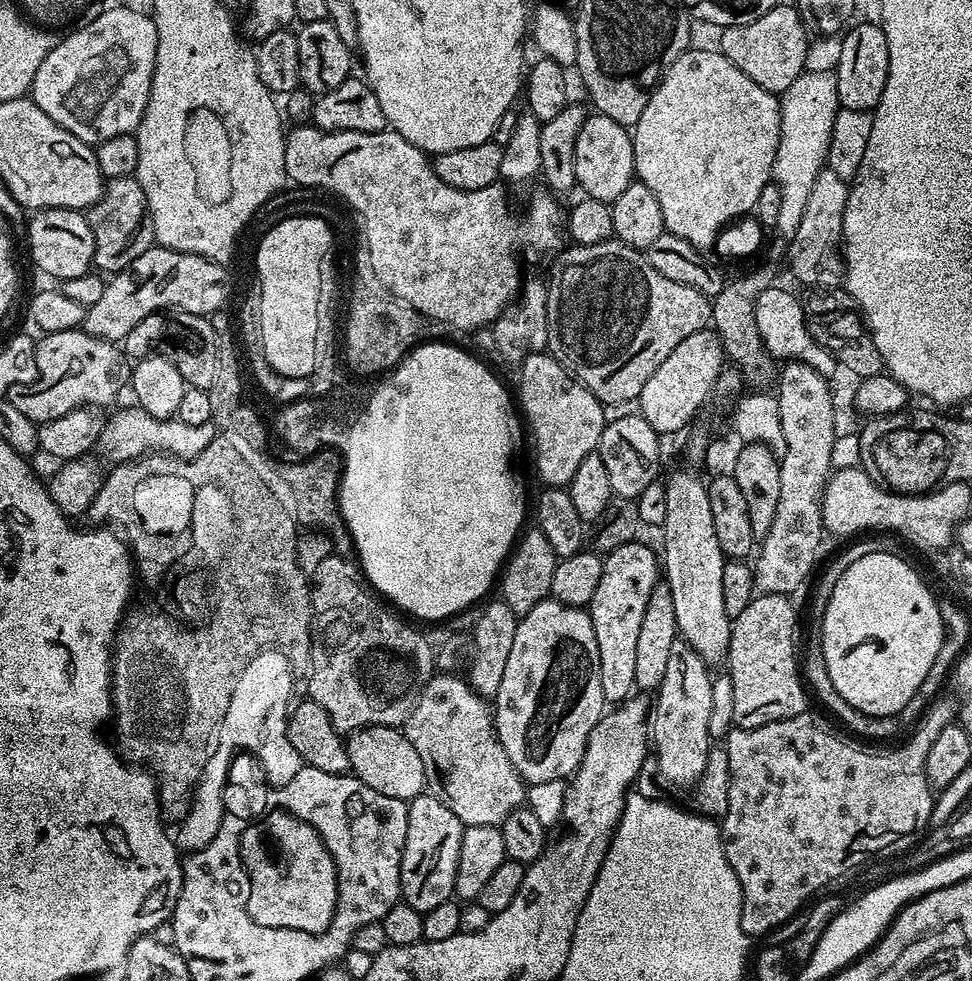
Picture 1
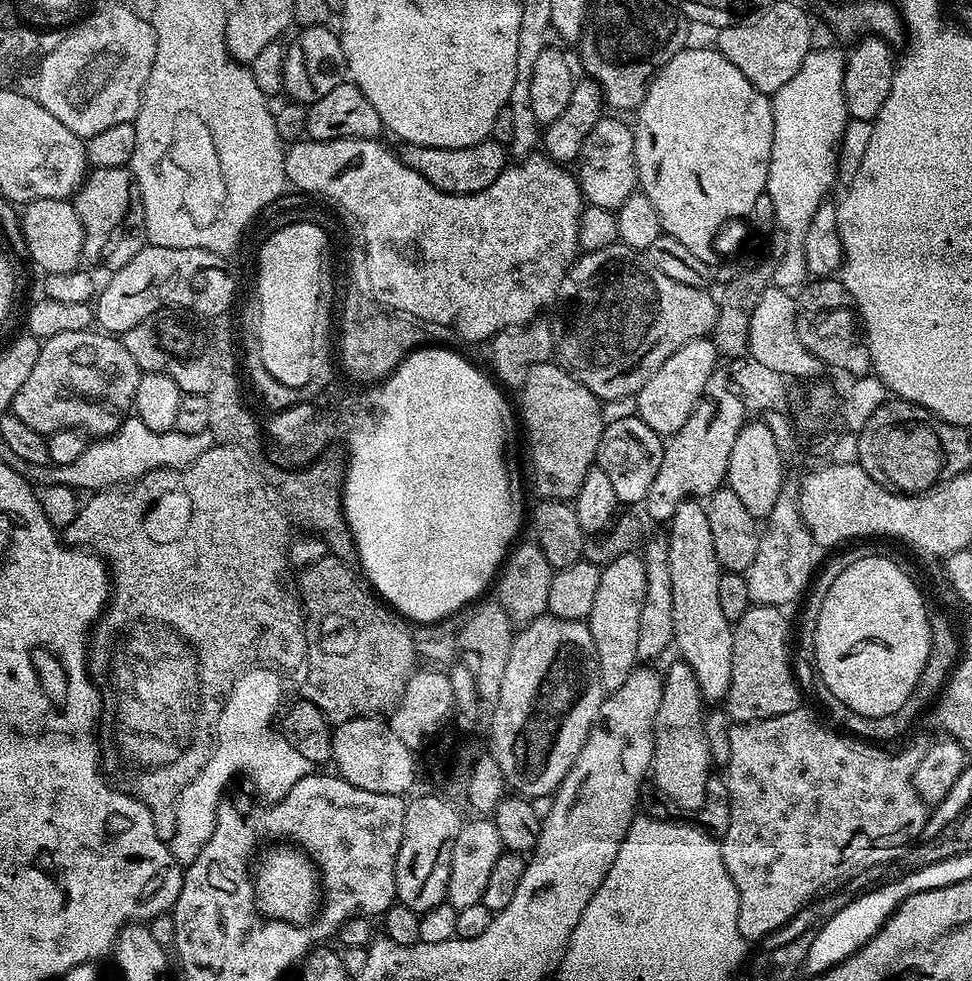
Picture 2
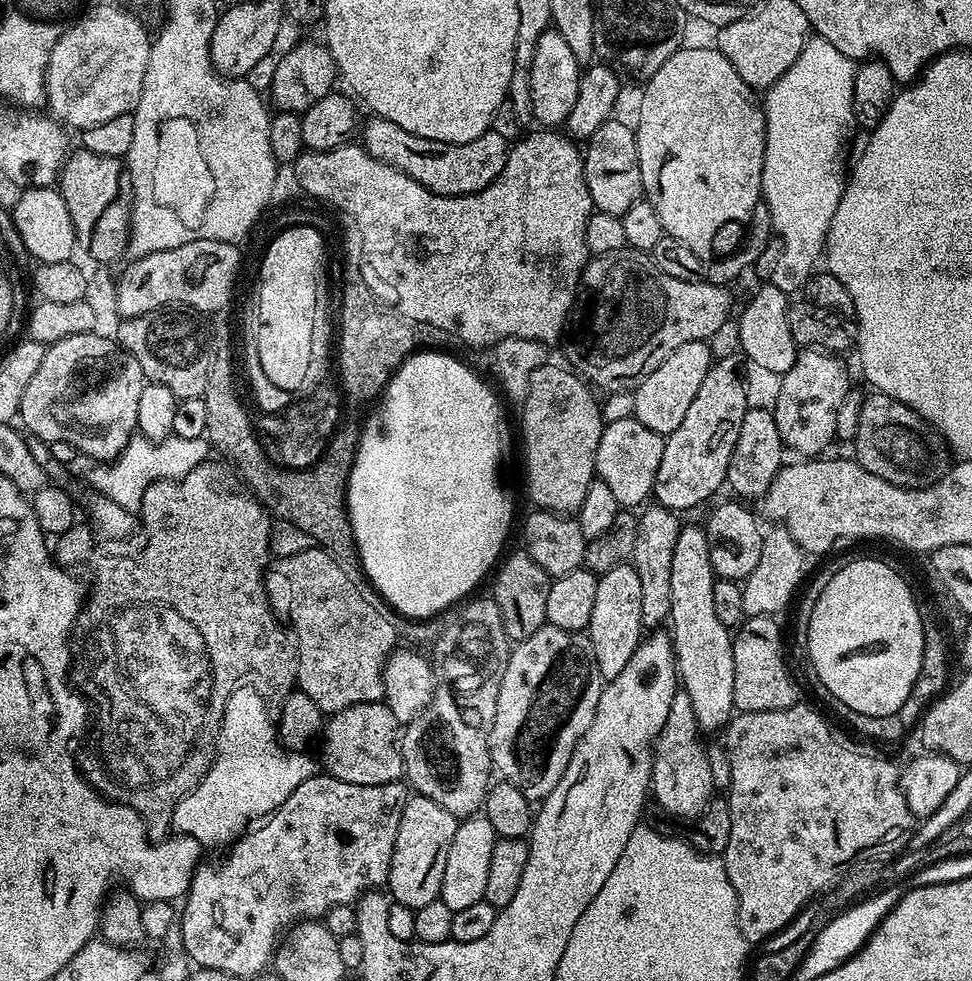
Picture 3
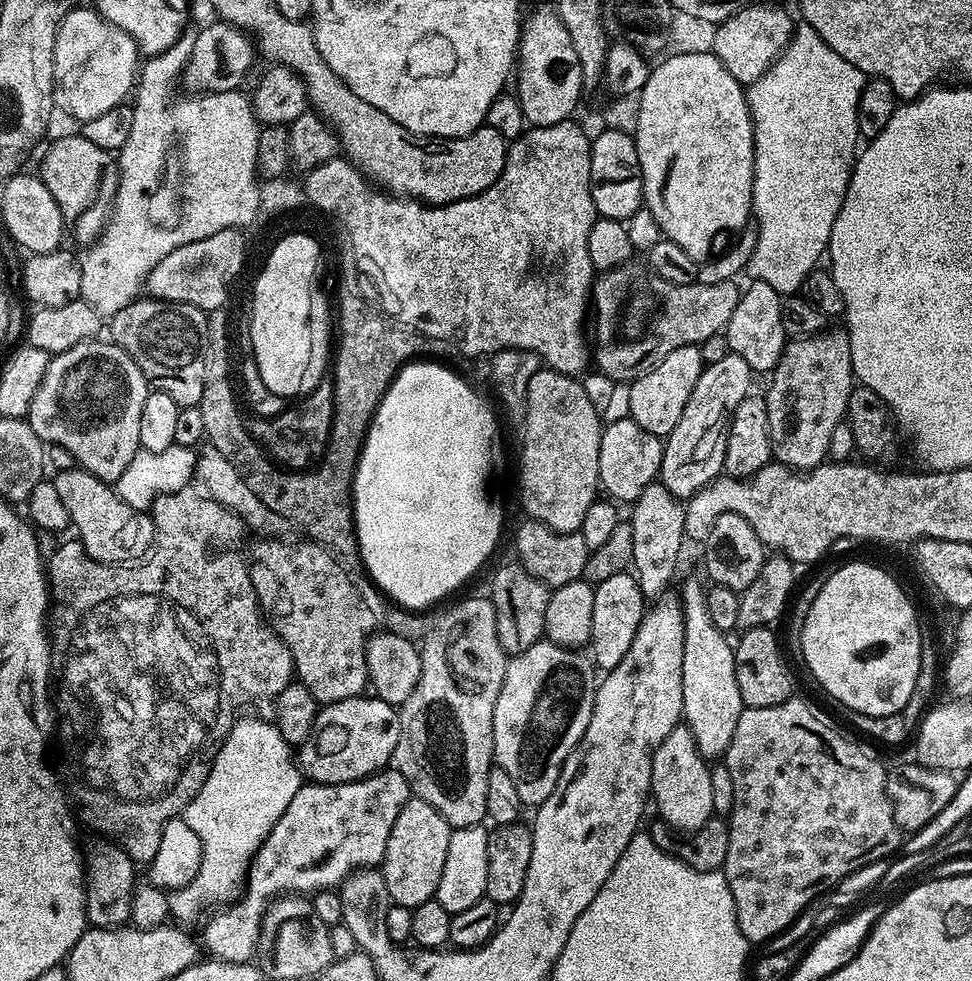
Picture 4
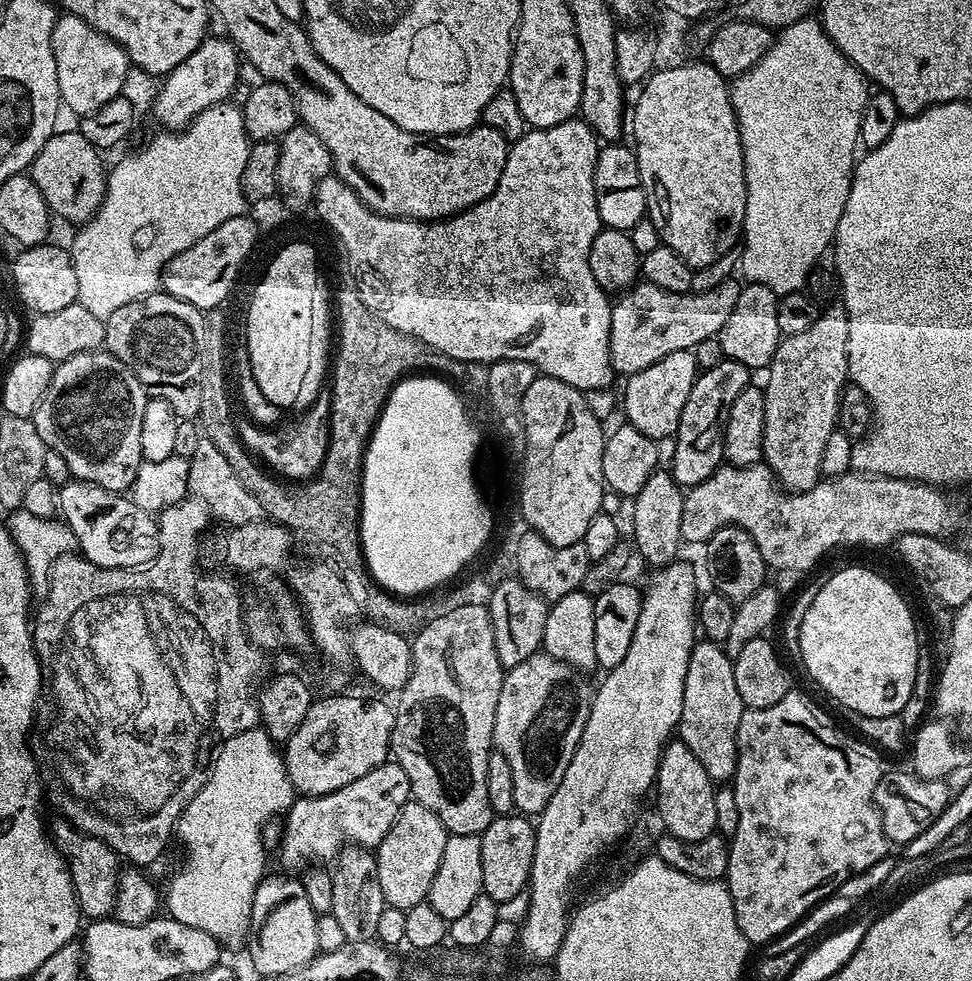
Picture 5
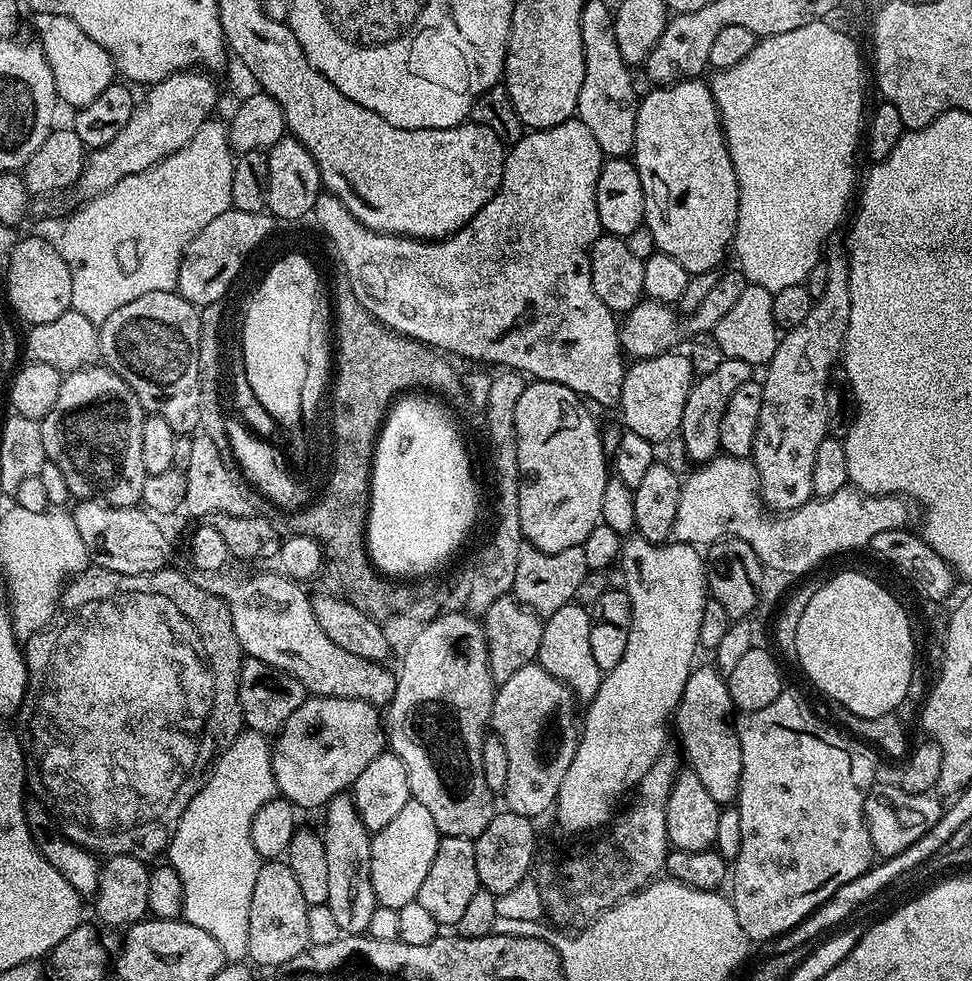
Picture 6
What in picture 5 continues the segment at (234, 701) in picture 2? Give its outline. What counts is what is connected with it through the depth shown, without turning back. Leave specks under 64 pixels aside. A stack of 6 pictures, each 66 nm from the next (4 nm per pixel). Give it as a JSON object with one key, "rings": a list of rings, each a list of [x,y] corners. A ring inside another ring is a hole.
{"rings":[[[263,727],[251,728],[225,740],[215,753],[214,763],[202,790],[198,790],[198,794],[180,815],[178,840],[180,836],[181,842],[184,843],[184,865],[181,866],[180,873],[173,878],[172,885],[168,888],[168,896],[166,892],[167,915],[186,926],[194,926],[194,930],[206,930],[206,934],[217,938],[240,935],[243,937],[249,931],[256,887],[266,876],[266,847],[261,836],[264,823],[287,813],[297,796],[298,793],[286,774],[281,749],[277,741],[268,737]]]}

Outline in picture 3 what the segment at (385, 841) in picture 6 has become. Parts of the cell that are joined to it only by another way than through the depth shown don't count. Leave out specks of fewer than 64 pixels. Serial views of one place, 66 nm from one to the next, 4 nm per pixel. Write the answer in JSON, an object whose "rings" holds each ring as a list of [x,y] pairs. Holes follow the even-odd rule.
{"rings":[[[417,794],[409,795],[402,810],[402,822],[398,822],[398,838],[394,838],[394,854],[390,858],[387,891],[392,891],[391,899],[402,906],[418,909],[440,899],[442,874],[446,870],[446,858],[450,851],[450,842],[454,842],[454,830],[458,817],[444,810],[430,798]]]}

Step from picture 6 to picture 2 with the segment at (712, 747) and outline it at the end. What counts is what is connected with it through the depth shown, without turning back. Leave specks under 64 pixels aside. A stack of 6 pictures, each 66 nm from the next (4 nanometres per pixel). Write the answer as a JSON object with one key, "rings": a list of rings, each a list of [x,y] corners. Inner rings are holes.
{"rings":[[[685,498],[674,510],[668,532],[668,561],[670,562],[670,582],[674,586],[674,648],[679,659],[688,663],[690,670],[694,670],[694,678],[698,678],[700,693],[705,701],[723,701],[730,686],[730,670],[734,658],[732,645],[733,625],[722,614],[718,603],[718,578],[722,571],[720,562],[714,554],[714,538],[710,534],[710,518],[707,507],[699,499]]]}

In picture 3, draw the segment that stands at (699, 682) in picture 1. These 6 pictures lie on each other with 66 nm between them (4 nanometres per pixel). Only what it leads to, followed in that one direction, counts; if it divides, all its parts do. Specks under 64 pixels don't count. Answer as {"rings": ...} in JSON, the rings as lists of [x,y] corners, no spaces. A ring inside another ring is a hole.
{"rings":[[[683,690],[674,694],[674,702],[670,702],[670,714],[662,730],[656,736],[652,750],[652,782],[650,796],[660,803],[664,812],[672,816],[699,817],[700,813],[708,807],[714,799],[714,789],[710,778],[710,762],[706,740],[702,729],[694,718],[694,706]],[[701,736],[701,737],[700,737]]]}

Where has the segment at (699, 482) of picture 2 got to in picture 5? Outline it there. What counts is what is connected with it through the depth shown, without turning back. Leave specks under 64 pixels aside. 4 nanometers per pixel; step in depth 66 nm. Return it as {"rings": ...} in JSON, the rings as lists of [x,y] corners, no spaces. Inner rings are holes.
{"rings":[[[727,358],[714,366],[703,369],[697,375],[694,386],[690,390],[690,398],[686,398],[686,407],[682,410],[682,418],[678,422],[678,430],[674,437],[676,445],[672,448],[672,477],[680,483],[681,488],[693,488],[698,482],[706,482],[716,468],[721,467],[724,460],[724,427],[726,418],[730,418],[730,406],[734,406],[734,398],[749,387],[750,369],[742,366],[742,362],[734,362]]]}

